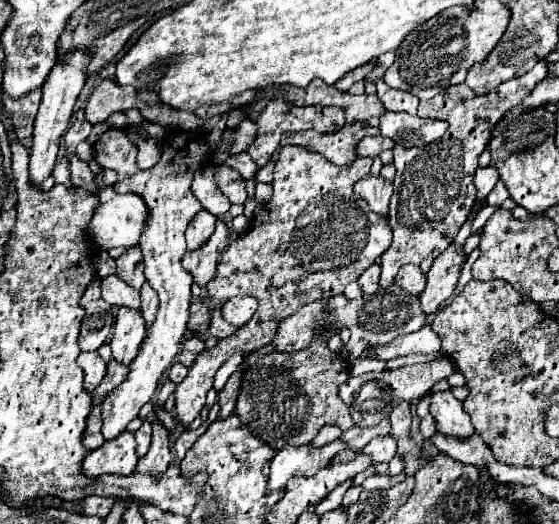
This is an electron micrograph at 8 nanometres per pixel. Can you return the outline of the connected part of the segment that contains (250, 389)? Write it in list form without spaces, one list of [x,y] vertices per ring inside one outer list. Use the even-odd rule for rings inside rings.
[[[317,327],[309,347],[297,353],[273,351],[245,367],[233,413],[241,419],[245,429],[271,449],[285,445],[301,447],[307,445],[323,425],[337,425],[343,431],[355,425],[347,405],[339,397],[339,385],[347,379],[349,363],[327,347],[323,329]]]

